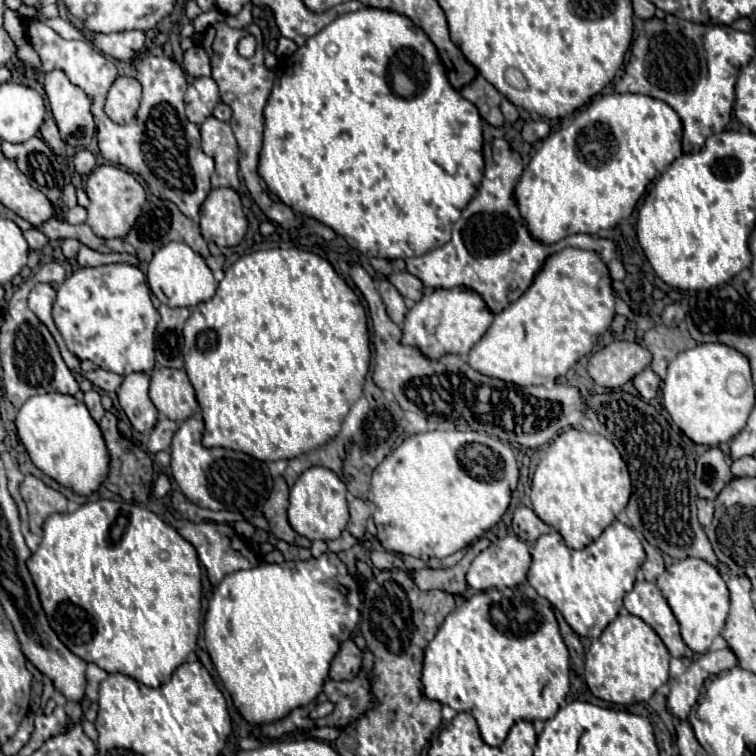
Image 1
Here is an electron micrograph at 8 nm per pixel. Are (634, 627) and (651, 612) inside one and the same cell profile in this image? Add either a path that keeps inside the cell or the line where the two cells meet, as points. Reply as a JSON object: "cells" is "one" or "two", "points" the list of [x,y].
{"cells":"two","points":[[624,611],[637,616],[637,618],[641,618],[645,624],[651,626],[659,635],[659,638],[661,638],[672,657]]}

